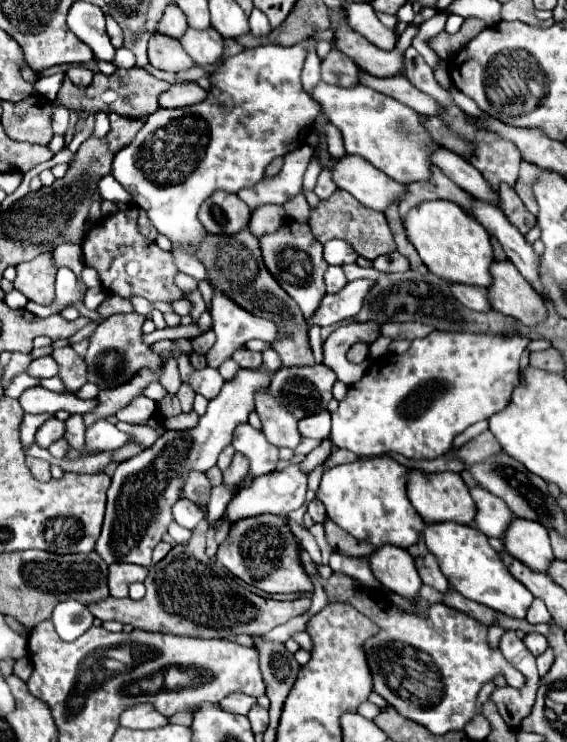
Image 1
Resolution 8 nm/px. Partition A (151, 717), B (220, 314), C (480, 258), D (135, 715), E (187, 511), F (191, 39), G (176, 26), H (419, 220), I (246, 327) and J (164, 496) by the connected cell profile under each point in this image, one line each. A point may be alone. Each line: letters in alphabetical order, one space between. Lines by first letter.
A D
B I
C H
E
F
G
J

